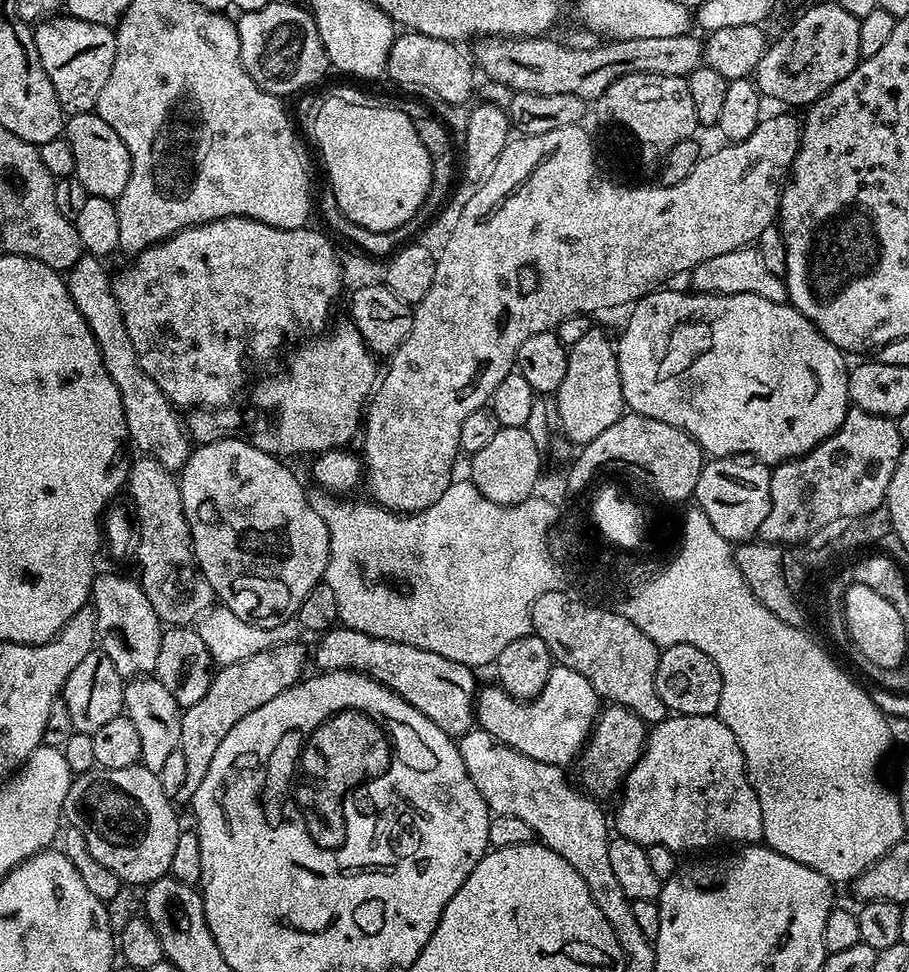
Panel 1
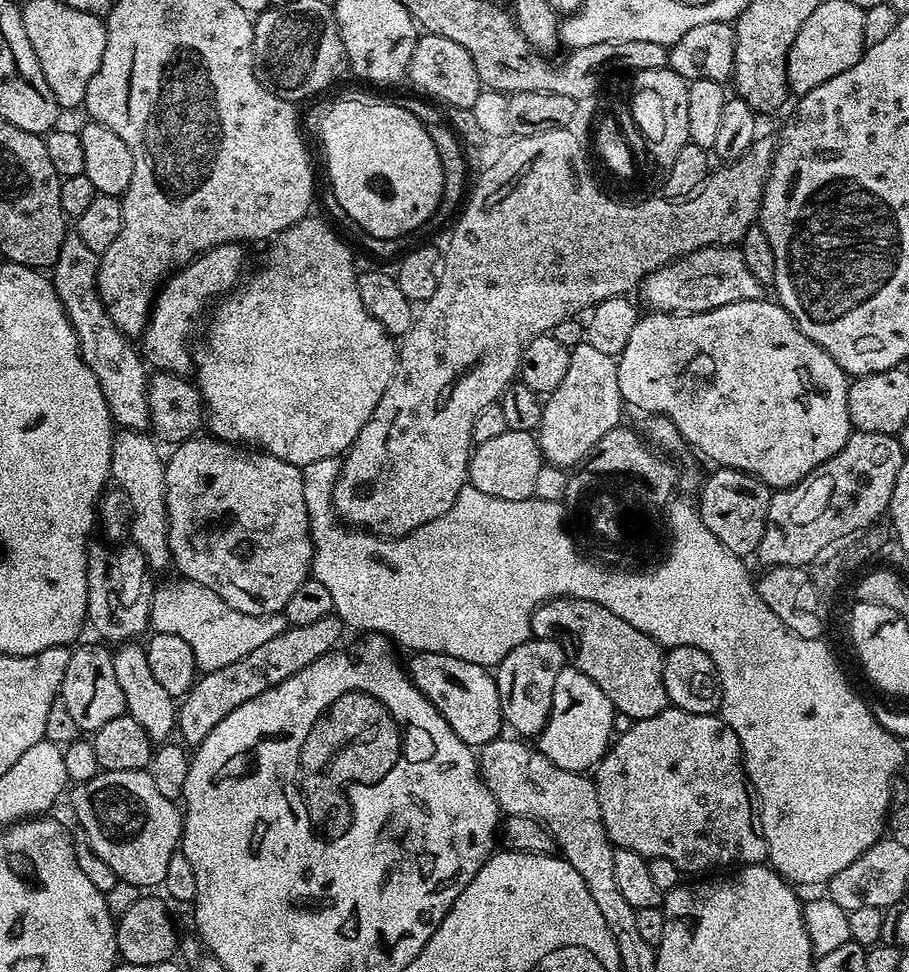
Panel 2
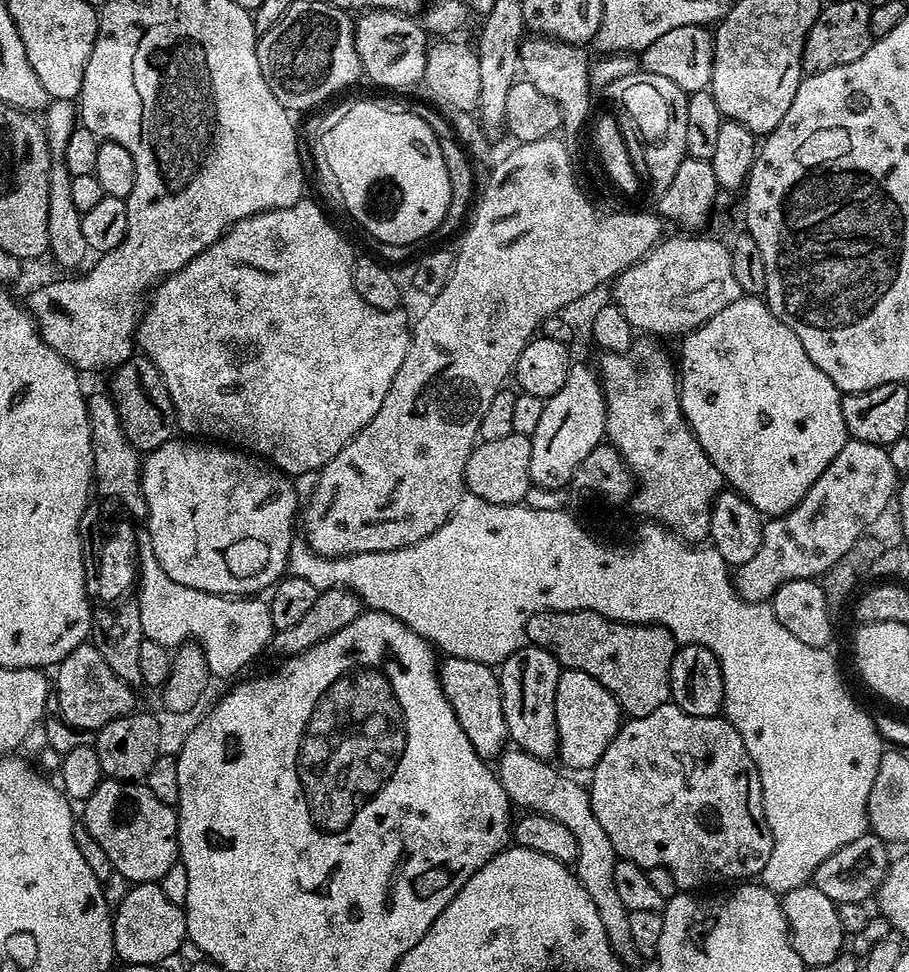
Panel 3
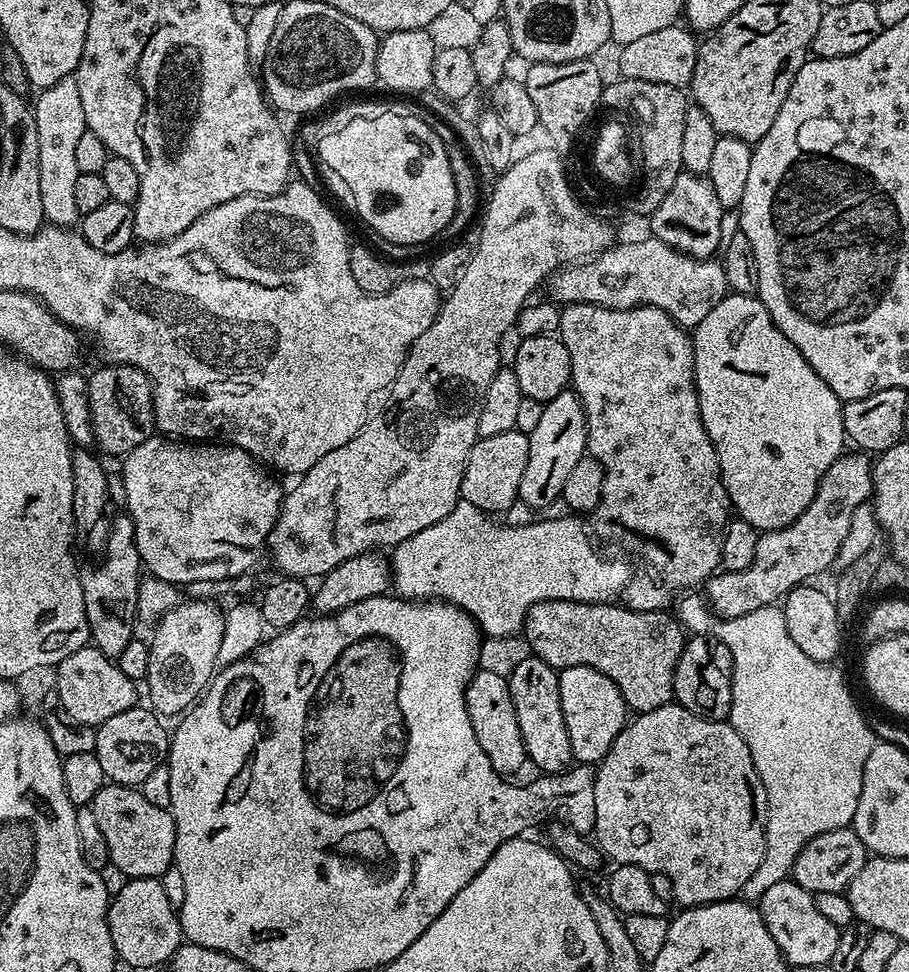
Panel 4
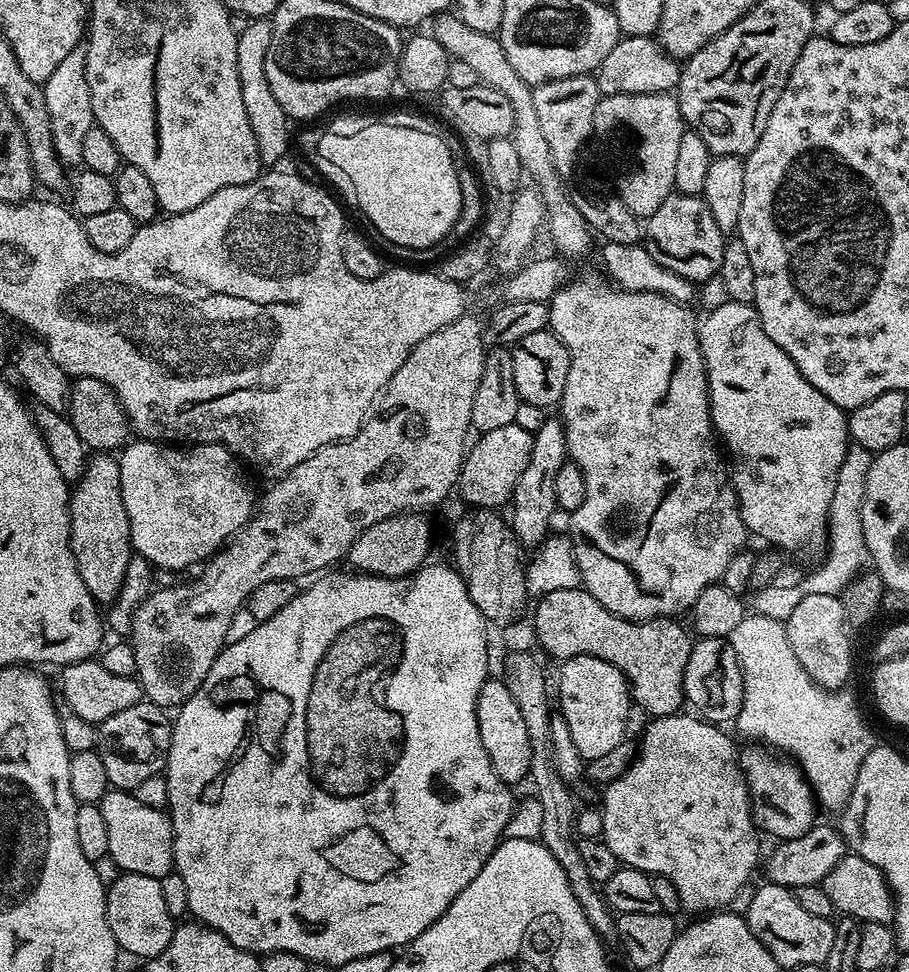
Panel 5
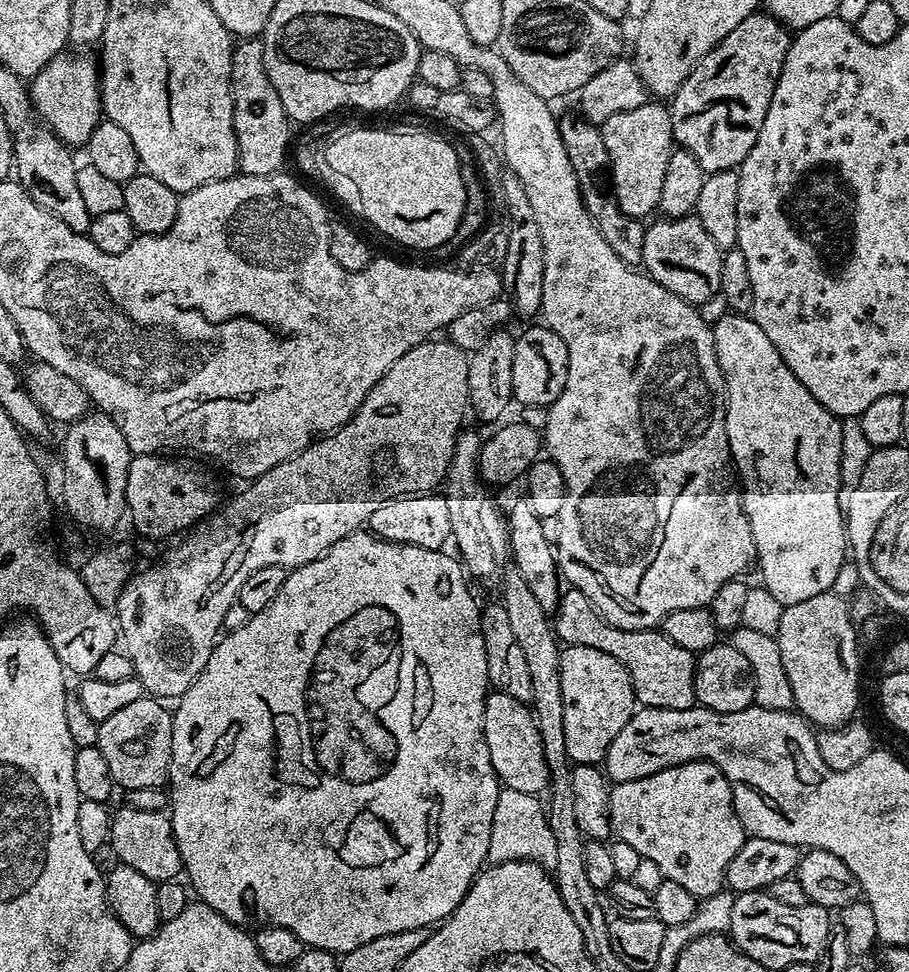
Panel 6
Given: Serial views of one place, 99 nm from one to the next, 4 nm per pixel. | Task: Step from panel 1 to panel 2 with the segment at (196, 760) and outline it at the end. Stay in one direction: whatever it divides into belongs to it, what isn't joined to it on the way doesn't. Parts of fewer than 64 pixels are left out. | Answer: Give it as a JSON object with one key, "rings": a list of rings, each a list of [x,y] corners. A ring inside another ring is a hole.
{"rings":[[[335,614],[318,618],[316,622],[310,622],[310,626],[289,626],[244,658],[231,662],[222,669],[203,673],[179,701],[176,713],[176,727],[178,736],[181,736],[179,739],[188,746],[201,744],[206,734],[210,734],[210,730],[214,730],[214,726],[218,726],[218,722],[222,722],[222,718],[230,714],[230,710],[242,706],[242,702],[250,702],[250,698],[258,698],[258,694],[266,690],[277,688],[282,682],[286,682],[286,678],[290,678],[290,674],[306,670],[310,662],[333,651],[341,643],[340,631],[345,631],[345,628],[346,625]]]}

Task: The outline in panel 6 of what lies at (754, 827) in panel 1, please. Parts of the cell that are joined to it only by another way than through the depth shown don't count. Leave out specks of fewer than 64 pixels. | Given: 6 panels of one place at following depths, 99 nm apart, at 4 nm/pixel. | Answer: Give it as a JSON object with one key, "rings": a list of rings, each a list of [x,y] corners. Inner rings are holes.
{"rings":[[[691,760],[685,764],[679,764],[673,768],[662,770],[658,774],[650,774],[650,778],[638,778],[634,782],[622,782],[621,784],[615,785],[612,788],[612,797],[610,798],[610,814],[612,815],[613,833],[617,837],[620,835],[620,840],[626,847],[633,848],[642,859],[649,860],[661,872],[659,875],[663,879],[669,880],[670,882],[678,882],[678,886],[685,887],[686,890],[690,890],[690,894],[694,894],[698,898],[714,895],[725,887],[730,862],[738,854],[738,850],[742,847],[746,839],[742,822],[734,810],[732,784],[722,774],[722,770],[718,770],[718,766],[714,766],[709,760]]]}

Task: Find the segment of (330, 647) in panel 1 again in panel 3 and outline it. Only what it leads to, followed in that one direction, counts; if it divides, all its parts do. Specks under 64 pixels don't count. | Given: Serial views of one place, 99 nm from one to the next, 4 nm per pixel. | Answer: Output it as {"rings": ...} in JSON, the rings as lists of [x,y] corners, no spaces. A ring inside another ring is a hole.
{"rings":[[[457,656],[441,659],[438,664],[438,675],[444,697],[450,702],[458,718],[458,726],[466,730],[470,746],[474,746],[476,753],[486,762],[495,761],[509,743],[506,718],[502,714],[499,675],[489,665],[470,662]]]}

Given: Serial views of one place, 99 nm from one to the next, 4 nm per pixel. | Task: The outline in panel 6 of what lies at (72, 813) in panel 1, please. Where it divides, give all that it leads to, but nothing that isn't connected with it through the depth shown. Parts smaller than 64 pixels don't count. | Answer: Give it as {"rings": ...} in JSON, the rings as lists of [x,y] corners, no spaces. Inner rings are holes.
{"rings":[[[127,806],[115,809],[112,818],[110,843],[119,863],[146,874],[153,882],[175,880],[181,875],[182,865],[172,829],[172,817],[167,811],[134,810]]]}

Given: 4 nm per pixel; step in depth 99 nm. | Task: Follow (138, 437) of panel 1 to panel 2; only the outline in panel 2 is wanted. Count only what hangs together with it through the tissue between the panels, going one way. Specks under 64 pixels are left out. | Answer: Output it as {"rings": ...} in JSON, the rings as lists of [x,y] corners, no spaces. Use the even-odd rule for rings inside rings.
{"rings":[[[75,234],[65,235],[62,250],[58,250],[58,262],[50,270],[50,279],[58,298],[62,302],[68,321],[72,323],[73,330],[80,343],[80,356],[90,366],[94,378],[98,378],[98,386],[102,388],[102,398],[106,398],[106,406],[112,415],[113,425],[124,430],[144,430],[149,427],[148,389],[150,372],[131,339],[121,332],[112,321],[107,308],[100,301],[100,292],[96,289],[96,275],[100,269],[100,257],[82,238]]]}

